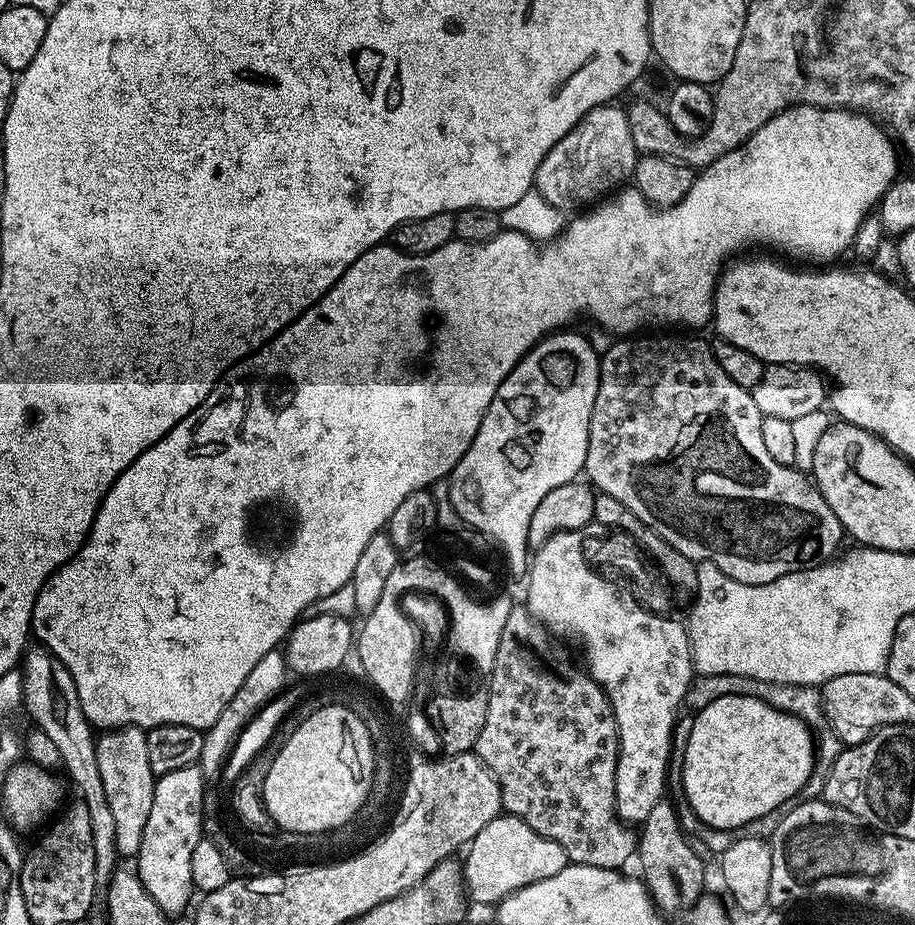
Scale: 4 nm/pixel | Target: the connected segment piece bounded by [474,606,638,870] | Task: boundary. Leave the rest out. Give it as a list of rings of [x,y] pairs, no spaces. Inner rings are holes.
[[[513,606],[506,618],[506,626],[502,626],[502,638],[498,638],[498,654],[494,654],[494,666],[487,677],[488,705],[486,706],[486,722],[482,722],[482,734],[478,734],[476,756],[494,774],[494,778],[500,787],[500,807],[509,816],[516,816],[530,830],[542,834],[542,838],[550,838],[566,850],[569,861],[582,866],[598,866],[599,868],[623,869],[628,859],[635,857],[638,852],[638,836],[629,825],[625,824],[616,815],[616,799],[614,798],[614,786],[616,785],[616,762],[620,759],[620,734],[616,731],[616,719],[614,710],[608,701],[608,695],[602,690],[602,686],[589,676],[587,671],[575,668],[572,664],[559,664],[552,657],[548,649],[549,633],[543,624],[531,615],[524,606]]]

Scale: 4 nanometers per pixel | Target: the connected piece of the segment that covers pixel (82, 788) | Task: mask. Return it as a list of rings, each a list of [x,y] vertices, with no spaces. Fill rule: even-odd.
[[[32,646],[25,651],[22,657],[22,671],[20,672],[20,677],[22,678],[22,690],[24,691],[24,699],[22,701],[23,711],[28,711],[28,716],[34,723],[36,723],[33,725],[35,725],[38,731],[42,734],[46,734],[46,738],[50,738],[50,742],[54,742],[54,747],[58,749],[58,754],[60,755],[60,764],[62,765],[62,768],[65,768],[65,770],[68,771],[69,777],[67,776],[67,779],[70,781],[70,784],[70,779],[72,779],[72,784],[76,787],[75,795],[84,801],[86,810],[90,810],[90,834],[94,838],[94,878],[96,879],[97,889],[107,889],[108,883],[112,880],[112,875],[115,874],[118,867],[118,853],[116,851],[116,843],[114,842],[114,818],[111,815],[110,802],[106,802],[106,790],[102,790],[102,774],[98,770],[98,758],[96,757],[97,737],[94,735],[92,723],[89,722],[86,718],[86,714],[82,710],[82,702],[78,698],[78,686],[74,686],[74,678],[70,678],[70,670],[66,670],[66,666],[62,666],[62,662],[52,651],[50,651],[50,649],[48,649],[47,646],[40,646],[40,648]]]

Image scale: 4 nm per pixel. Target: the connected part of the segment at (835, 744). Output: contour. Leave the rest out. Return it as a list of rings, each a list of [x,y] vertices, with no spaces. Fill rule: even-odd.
[[[825,723],[818,725],[815,729],[817,734],[816,738],[816,768],[811,772],[810,778],[807,779],[806,786],[808,788],[808,796],[804,796],[803,792],[799,792],[795,796],[788,798],[785,802],[782,802],[782,805],[776,807],[774,811],[771,811],[769,814],[764,814],[760,818],[748,822],[746,826],[741,828],[731,828],[731,830],[718,830],[717,828],[711,828],[705,824],[700,823],[700,819],[694,814],[694,810],[688,801],[680,798],[675,801],[676,813],[680,819],[680,825],[684,828],[685,833],[689,837],[697,836],[702,838],[706,842],[707,846],[710,846],[710,849],[714,851],[715,854],[725,852],[730,846],[734,846],[734,842],[738,842],[742,838],[760,838],[760,839],[771,839],[774,830],[778,828],[778,823],[782,818],[790,814],[795,807],[804,805],[808,801],[819,799],[823,797],[827,779],[830,778],[830,773],[833,770],[833,766],[837,761],[840,753],[843,752],[844,745],[841,740],[838,738],[836,732],[828,730]]]

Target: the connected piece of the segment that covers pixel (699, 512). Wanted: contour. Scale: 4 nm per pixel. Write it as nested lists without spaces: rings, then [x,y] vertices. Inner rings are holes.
[[[640,334],[635,338],[620,338],[610,346],[610,350],[600,361],[600,381],[598,382],[598,394],[594,398],[594,410],[590,418],[590,434],[588,435],[588,449],[586,450],[586,462],[584,463],[584,472],[590,481],[593,489],[599,490],[603,495],[610,498],[618,498],[618,502],[622,502],[622,506],[626,506],[626,510],[630,510],[630,514],[634,514],[643,524],[650,526],[650,530],[654,530],[654,534],[658,534],[666,542],[670,542],[670,546],[674,546],[674,550],[678,550],[678,554],[686,554],[686,558],[697,562],[707,562],[718,566],[718,570],[722,570],[722,574],[726,574],[730,578],[734,578],[743,584],[765,584],[766,582],[774,582],[778,578],[782,578],[791,572],[798,570],[806,570],[813,568],[819,564],[826,564],[833,559],[841,551],[840,543],[846,540],[844,527],[838,522],[838,518],[834,514],[834,510],[830,510],[830,506],[826,502],[826,498],[822,498],[822,494],[816,489],[815,483],[807,475],[804,476],[799,472],[799,467],[791,464],[783,464],[782,462],[774,462],[774,458],[770,458],[770,453],[766,450],[766,445],[762,443],[762,422],[763,414],[758,410],[758,406],[754,402],[751,391],[749,389],[738,386],[738,382],[730,382],[730,378],[722,370],[722,366],[718,366],[718,362],[714,358],[711,347],[700,340],[695,340],[692,334],[672,334],[676,336],[648,336],[652,334]]]

